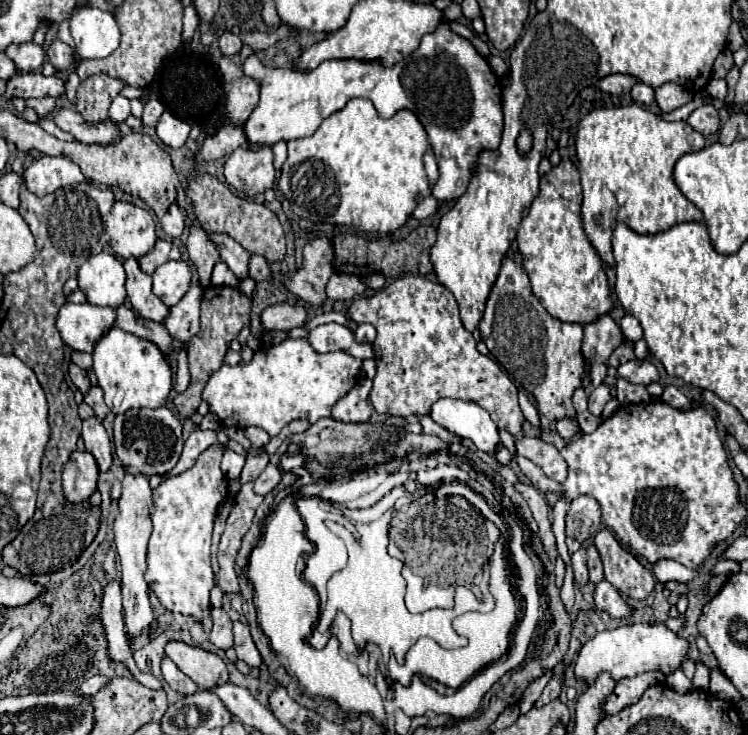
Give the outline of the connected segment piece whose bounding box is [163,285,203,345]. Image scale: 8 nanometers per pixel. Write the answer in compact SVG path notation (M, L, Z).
M191 285L187 295L175 307L171 307L169 317L163 321L163 327L183 345L189 345L189 339L193 339L193 335L199 331L201 293L203 289L199 285Z

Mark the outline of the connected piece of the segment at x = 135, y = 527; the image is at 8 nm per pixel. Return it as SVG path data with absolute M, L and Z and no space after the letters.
M125 475L123 477L123 493L117 507L117 517L113 523L115 531L115 545L121 559L121 589L123 589L123 615L125 615L125 633L131 639L143 637L151 623L153 623L153 609L149 601L149 587L143 579L145 575L145 555L147 555L147 541L151 535L151 513L153 513L153 499L149 479L143 475Z

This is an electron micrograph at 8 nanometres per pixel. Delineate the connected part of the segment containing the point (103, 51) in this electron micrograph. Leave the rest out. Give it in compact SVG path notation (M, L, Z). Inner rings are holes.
M83 7L71 17L71 35L81 59L103 59L119 47L119 27L111 11Z

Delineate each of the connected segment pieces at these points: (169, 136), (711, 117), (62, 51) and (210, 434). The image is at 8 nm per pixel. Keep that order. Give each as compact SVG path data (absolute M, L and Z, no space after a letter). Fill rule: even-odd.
M167 111L161 115L161 119L159 119L159 123L157 123L155 129L157 129L157 137L159 137L167 147L171 147L171 149L183 147L185 141L187 141L187 135L189 135L189 131L191 131L189 123L185 123L185 121L181 121L181 119L173 117L173 115L167 113Z
M701 105L701 107L697 107L697 109L689 115L687 123L689 123L695 131L699 131L701 135L709 137L709 135L717 133L717 129L719 129L717 109L715 109L713 105Z
M55 39L55 41L47 47L47 57L49 57L49 61L51 61L59 71L65 71L65 69L69 69L69 67L75 63L71 47L65 45L65 43L59 41L59 39Z
M195 429L195 431L189 435L189 439L185 441L183 453L181 453L177 465L171 469L169 475L181 475L181 473L185 473L185 471L197 461L197 457L199 457L207 447L211 447L211 445L215 445L215 443L217 443L215 431Z

